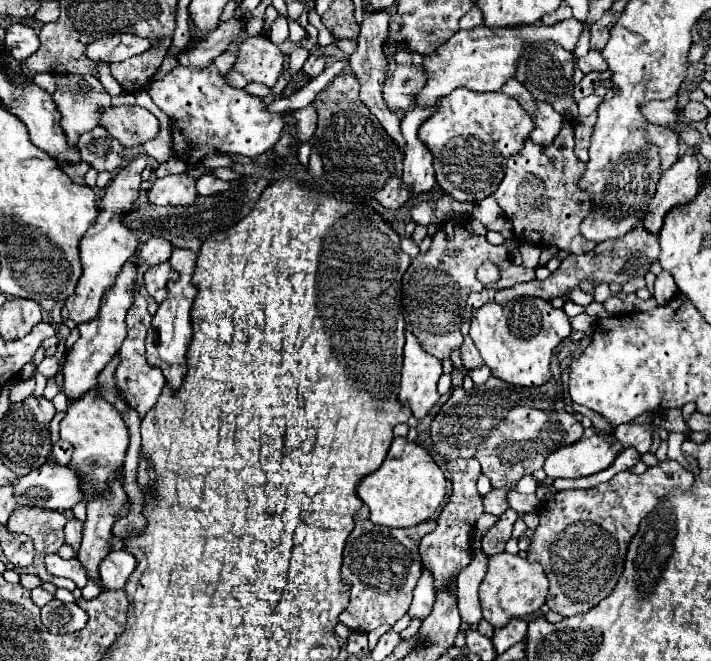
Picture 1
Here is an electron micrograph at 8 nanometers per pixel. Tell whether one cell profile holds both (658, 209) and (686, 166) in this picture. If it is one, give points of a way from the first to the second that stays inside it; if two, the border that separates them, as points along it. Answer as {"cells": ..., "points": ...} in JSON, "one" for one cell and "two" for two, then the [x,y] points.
{"cells":"one","points":[[673,187]]}

